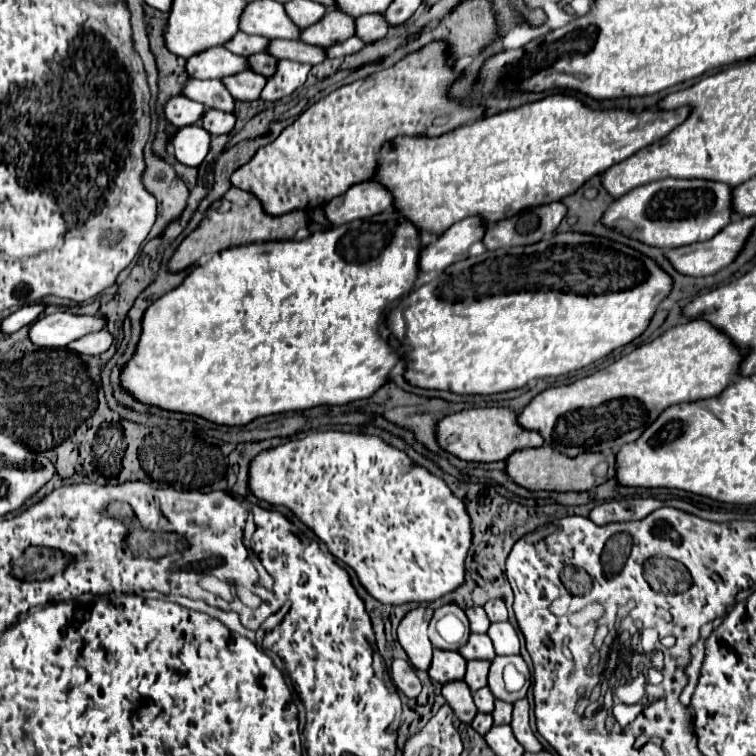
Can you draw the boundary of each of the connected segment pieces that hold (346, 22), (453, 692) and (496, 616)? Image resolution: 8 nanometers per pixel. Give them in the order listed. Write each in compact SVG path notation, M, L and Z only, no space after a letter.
M332 8L324 16L324 20L320 20L318 24L312 24L312 28L302 30L302 40L306 40L306 44L318 44L322 48L328 48L352 38L354 26L356 26L356 20L352 16L348 16L338 8Z
M448 682L442 688L442 696L446 698L446 702L450 704L450 708L454 710L456 718L460 722L470 724L478 712L474 700L472 700L472 692L464 682Z
M502 600L486 602L484 610L486 610L490 622L504 622L504 620L508 620L508 610L506 610L506 604Z

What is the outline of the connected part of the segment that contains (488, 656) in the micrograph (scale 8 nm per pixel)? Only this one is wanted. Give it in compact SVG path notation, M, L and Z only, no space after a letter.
M470 634L466 646L462 646L458 650L466 660L488 660L492 662L496 658L492 640L488 638L488 634Z

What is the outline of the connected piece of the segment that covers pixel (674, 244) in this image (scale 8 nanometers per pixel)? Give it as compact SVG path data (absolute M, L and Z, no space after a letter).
M664 178L650 184L642 184L630 190L626 196L612 202L602 222L626 236L642 240L650 246L664 250L680 248L686 244L714 238L734 216L732 208L734 188L714 180L680 180Z

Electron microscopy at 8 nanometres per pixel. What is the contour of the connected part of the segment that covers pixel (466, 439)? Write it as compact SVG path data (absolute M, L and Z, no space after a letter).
M472 408L458 414L450 414L438 422L438 442L444 450L456 454L462 460L470 462L496 462L506 460L518 450L538 448L544 444L544 438L538 430L526 430L518 424L518 412L512 408Z

